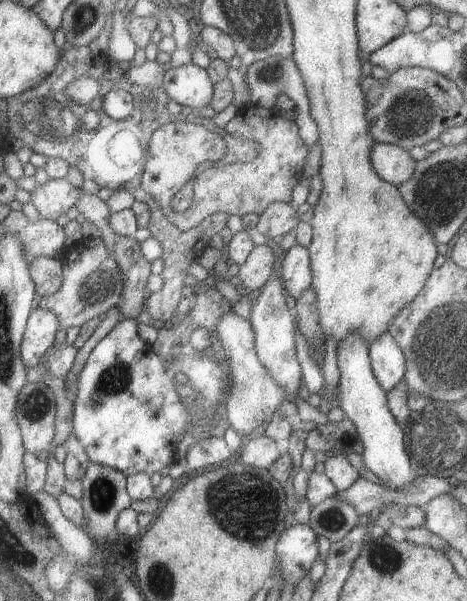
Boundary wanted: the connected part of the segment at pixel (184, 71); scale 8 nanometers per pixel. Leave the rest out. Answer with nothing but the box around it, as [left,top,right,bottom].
[165,62,216,111]

